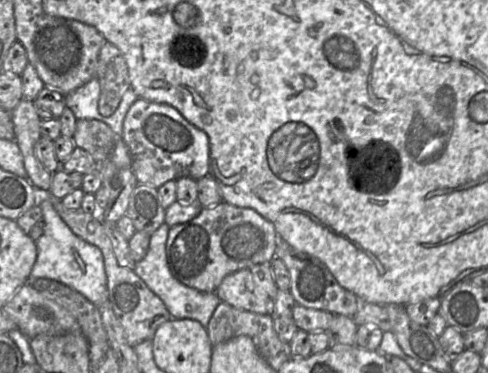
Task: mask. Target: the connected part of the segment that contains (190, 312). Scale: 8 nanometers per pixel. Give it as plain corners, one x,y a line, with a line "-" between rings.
163,223
153,234
151,234
149,250
141,261
136,263
134,272
138,275
149,289
155,293
165,304
167,310
174,319
194,319
199,321
207,329
209,321
222,302
215,292
201,292
188,287
178,281
171,273
166,255
166,243
170,226

